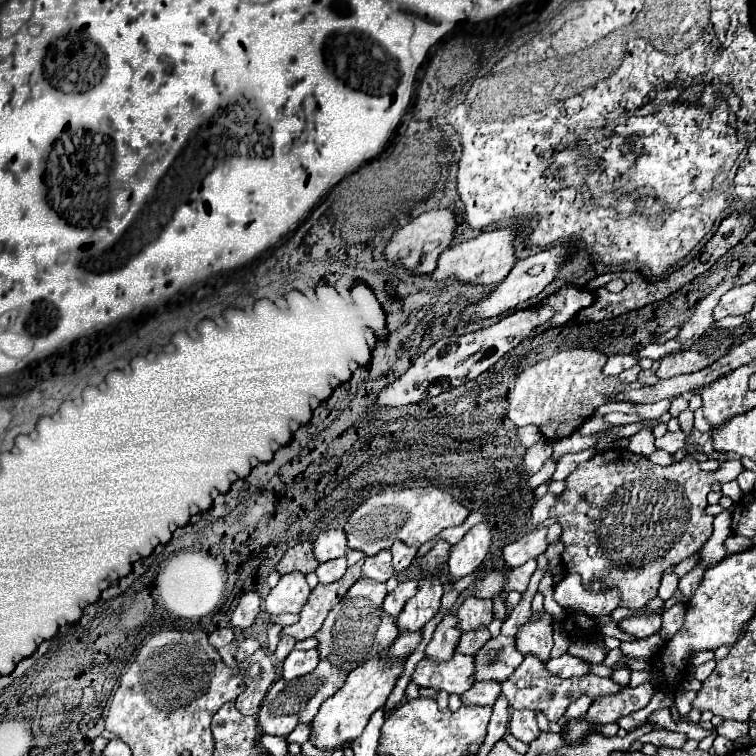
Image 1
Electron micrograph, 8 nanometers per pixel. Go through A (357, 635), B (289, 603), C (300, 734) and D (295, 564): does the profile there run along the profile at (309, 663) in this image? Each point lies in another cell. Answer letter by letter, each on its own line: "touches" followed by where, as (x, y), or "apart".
A: touches (318, 653)
B: apart
C: apart
D: apart

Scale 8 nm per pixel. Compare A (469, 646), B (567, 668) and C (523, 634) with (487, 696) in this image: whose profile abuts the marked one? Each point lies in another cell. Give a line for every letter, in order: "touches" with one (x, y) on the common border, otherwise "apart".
A: apart
B: apart
C: apart

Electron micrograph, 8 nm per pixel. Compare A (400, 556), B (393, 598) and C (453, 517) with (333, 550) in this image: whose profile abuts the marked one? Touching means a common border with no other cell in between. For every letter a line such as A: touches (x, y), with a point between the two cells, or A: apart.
A: apart
B: apart
C: touches (346, 538)

